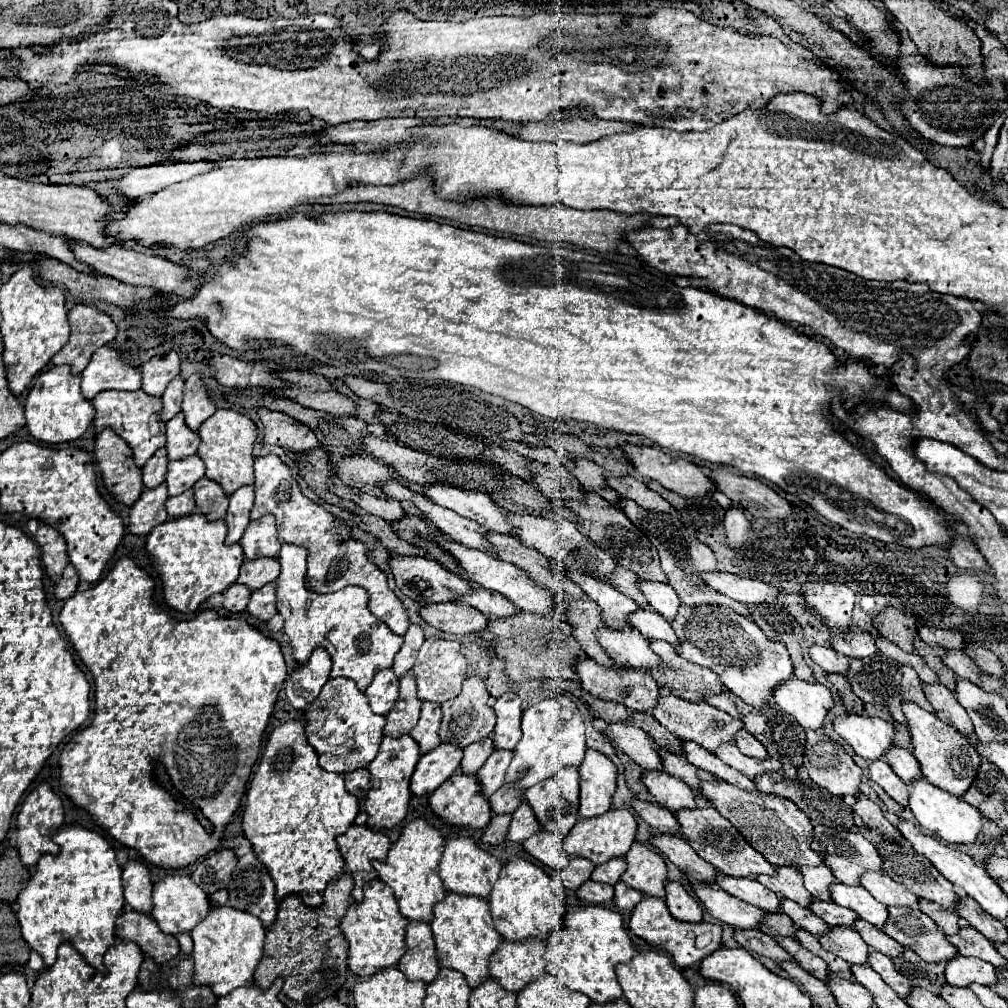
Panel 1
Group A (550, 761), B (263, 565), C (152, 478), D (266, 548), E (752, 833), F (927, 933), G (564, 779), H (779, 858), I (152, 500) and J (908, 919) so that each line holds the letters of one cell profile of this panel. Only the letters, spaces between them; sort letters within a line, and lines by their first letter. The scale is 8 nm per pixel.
A
B
C
D
E H
F J
G
I

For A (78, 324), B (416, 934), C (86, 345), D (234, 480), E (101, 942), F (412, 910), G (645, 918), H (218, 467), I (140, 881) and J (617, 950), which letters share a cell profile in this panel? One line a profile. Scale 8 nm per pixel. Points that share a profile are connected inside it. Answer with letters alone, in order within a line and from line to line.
A C
B
D H
E
F
G
I
J

